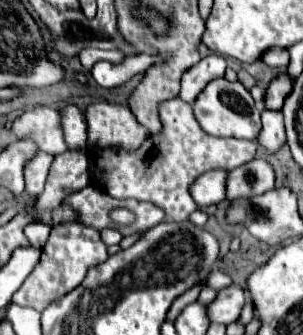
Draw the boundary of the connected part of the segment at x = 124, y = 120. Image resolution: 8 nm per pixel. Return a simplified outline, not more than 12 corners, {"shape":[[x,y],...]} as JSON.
{"shape":[[125,104],[85,108],[87,148],[137,150],[149,130]]}

